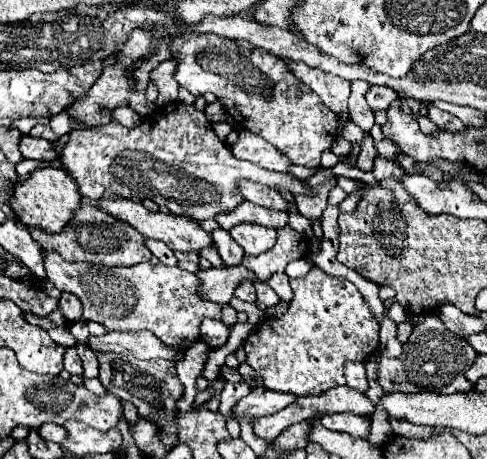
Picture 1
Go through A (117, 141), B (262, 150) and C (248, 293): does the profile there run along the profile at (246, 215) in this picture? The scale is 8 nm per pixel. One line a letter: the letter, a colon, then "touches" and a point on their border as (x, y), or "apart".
A: touches (231, 210)
B: apart
C: apart

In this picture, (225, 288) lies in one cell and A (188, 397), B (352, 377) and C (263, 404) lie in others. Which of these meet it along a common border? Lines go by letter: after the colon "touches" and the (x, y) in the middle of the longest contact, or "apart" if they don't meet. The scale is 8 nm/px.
A: apart
B: apart
C: apart

